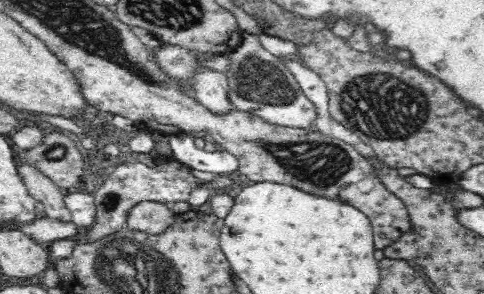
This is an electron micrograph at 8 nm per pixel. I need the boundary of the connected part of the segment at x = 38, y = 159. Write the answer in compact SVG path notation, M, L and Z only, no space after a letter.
M49 131L43 135L37 147L25 153L23 161L45 179L53 181L59 189L71 191L81 177L83 153L79 151L75 137L59 131Z

